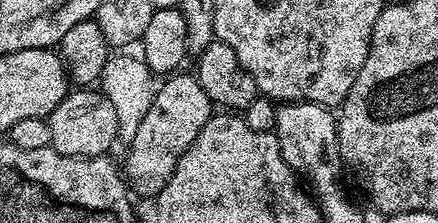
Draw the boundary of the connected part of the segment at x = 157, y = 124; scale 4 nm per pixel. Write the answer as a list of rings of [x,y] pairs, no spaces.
[[[177,72],[165,77],[159,83],[152,107],[146,112],[134,135],[128,151],[128,163],[123,163],[122,170],[126,181],[137,195],[149,194],[155,196],[160,193],[170,180],[178,160],[194,144],[198,132],[206,128],[214,113],[214,104],[206,92],[202,92],[200,81],[195,73]]]

